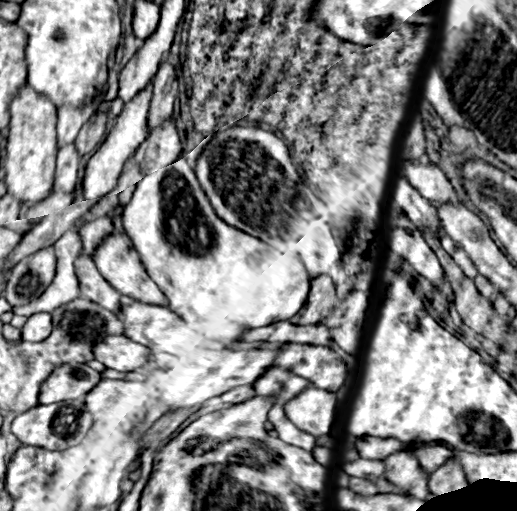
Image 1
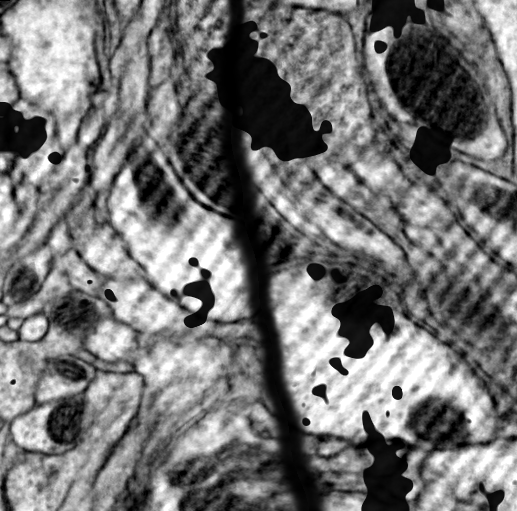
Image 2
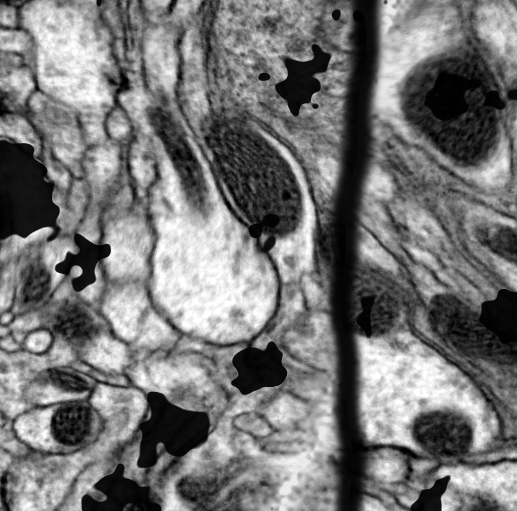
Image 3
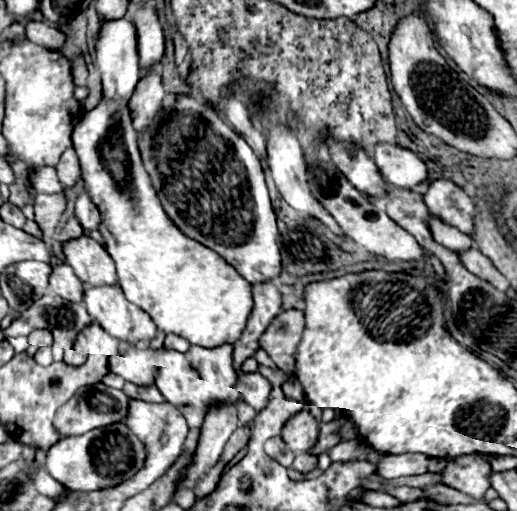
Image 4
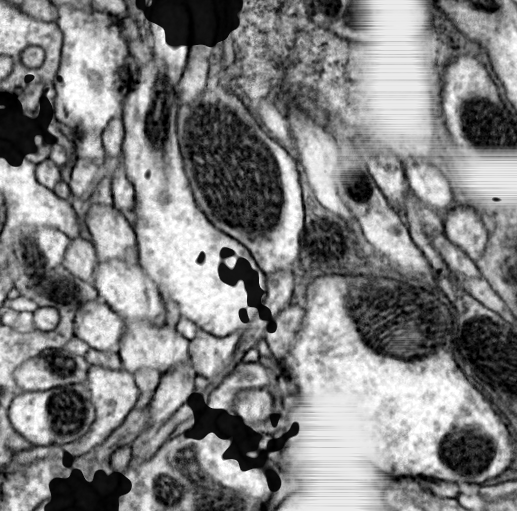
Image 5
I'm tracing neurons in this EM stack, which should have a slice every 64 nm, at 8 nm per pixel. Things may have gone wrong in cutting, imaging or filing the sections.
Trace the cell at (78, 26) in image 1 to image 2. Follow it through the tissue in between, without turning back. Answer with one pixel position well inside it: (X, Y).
(56, 62)

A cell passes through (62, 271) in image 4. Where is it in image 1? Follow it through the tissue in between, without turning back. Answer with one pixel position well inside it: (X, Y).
(95, 289)

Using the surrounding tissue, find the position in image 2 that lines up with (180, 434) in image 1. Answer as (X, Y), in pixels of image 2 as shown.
(169, 458)

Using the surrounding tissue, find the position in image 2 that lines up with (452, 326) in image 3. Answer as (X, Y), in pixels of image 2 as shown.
(443, 304)

